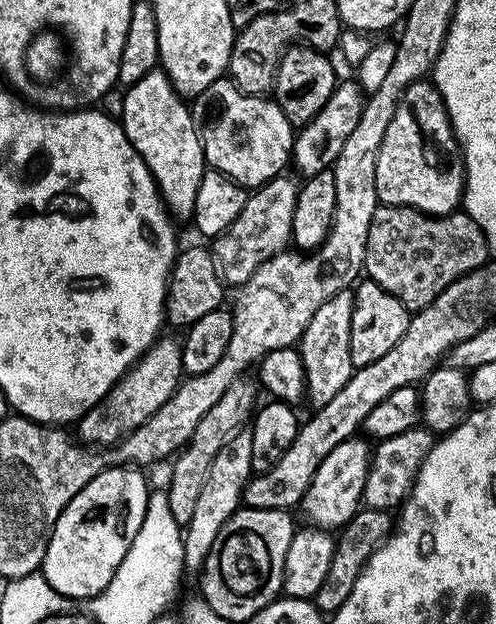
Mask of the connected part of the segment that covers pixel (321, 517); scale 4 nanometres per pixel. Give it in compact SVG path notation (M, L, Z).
M362 437L350 438L337 444L317 468L301 503L301 511L312 527L328 532L338 531L361 508L365 476L369 472L371 456L369 446Z

